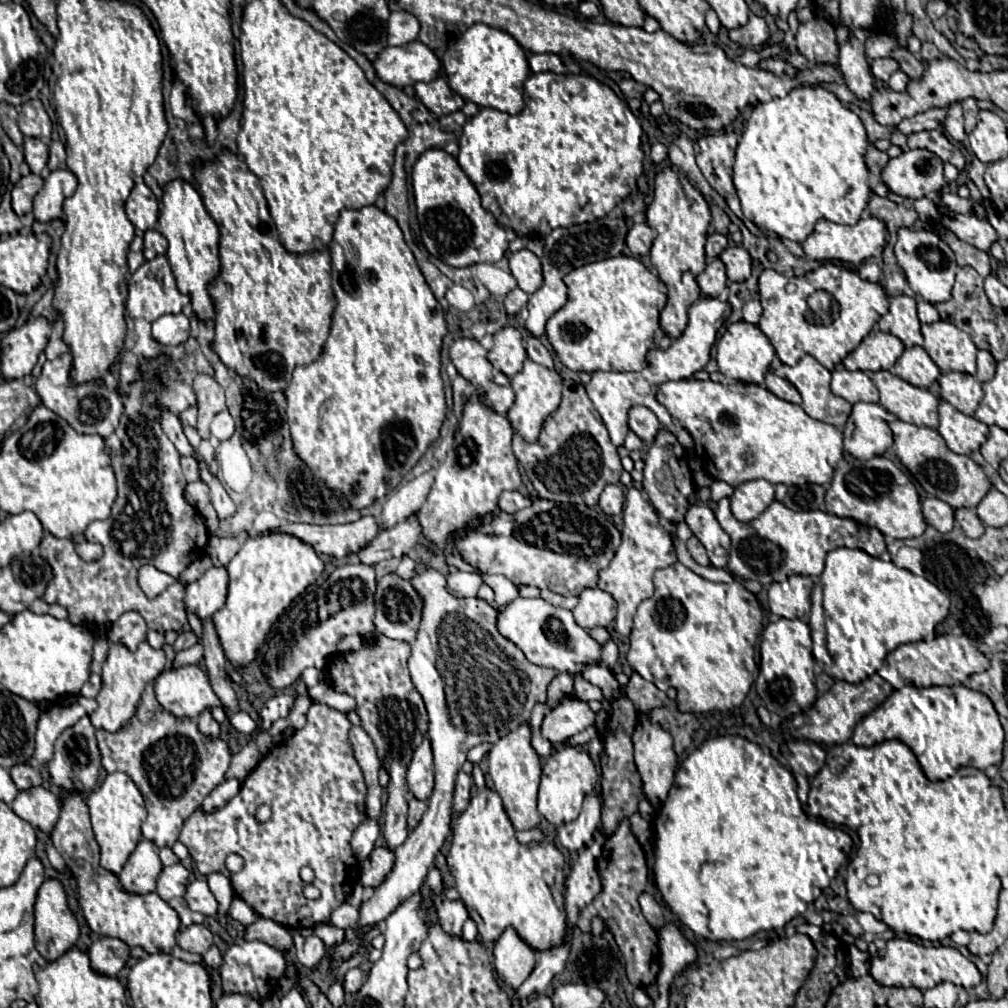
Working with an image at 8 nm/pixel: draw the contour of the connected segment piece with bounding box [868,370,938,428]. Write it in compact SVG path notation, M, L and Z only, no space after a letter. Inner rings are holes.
M888 370L868 372L880 392L880 406L902 422L938 428L938 398L926 388L916 388Z

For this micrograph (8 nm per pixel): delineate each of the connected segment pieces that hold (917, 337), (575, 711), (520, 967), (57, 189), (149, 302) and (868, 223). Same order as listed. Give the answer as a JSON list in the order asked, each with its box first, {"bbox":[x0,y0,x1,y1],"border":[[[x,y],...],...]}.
[{"bbox":[878,296,922,348],"border":[[[894,296],[890,300],[890,308],[884,316],[880,316],[878,322],[882,332],[888,332],[902,340],[906,348],[920,346],[922,334],[920,334],[920,320],[916,316],[916,300],[910,296]]]},{"bbox":[542,698,594,744],"border":[[[566,698],[560,702],[542,722],[542,736],[552,744],[562,744],[570,736],[582,732],[594,724],[594,712],[586,702],[576,698]]]},{"bbox":[494,928,536,988],"border":[[[508,928],[494,946],[494,968],[498,978],[510,986],[518,988],[526,976],[534,970],[536,950],[532,950],[516,932]]]},{"bbox":[34,170,78,222],"border":[[[54,170],[46,180],[44,188],[34,198],[34,216],[38,222],[50,222],[56,218],[62,218],[62,202],[66,196],[74,194],[74,188],[78,186],[76,176],[70,170]]]},{"bbox":[126,256,190,322],"border":[[[156,256],[154,260],[144,262],[130,278],[128,282],[128,298],[126,298],[126,312],[132,318],[144,318],[148,322],[154,322],[162,314],[180,314],[184,306],[190,304],[190,298],[186,294],[180,294],[176,288],[174,274],[170,272],[170,264],[166,256]]]},{"bbox":[800,216,886,264],"border":[[[870,216],[870,218],[862,218],[858,220],[854,226],[840,226],[828,220],[818,220],[818,224],[814,226],[814,232],[800,242],[804,256],[812,258],[812,260],[844,260],[844,262],[854,262],[860,264],[862,260],[870,258],[870,256],[880,256],[884,250],[884,238],[886,238],[886,226],[882,224],[882,220]]]}]

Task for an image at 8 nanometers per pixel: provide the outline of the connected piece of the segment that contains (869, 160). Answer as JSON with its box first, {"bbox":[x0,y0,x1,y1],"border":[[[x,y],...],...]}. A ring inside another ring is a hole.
{"bbox":[864,146,890,174],"border":[[[870,146],[868,152],[866,152],[866,156],[864,156],[864,162],[866,162],[866,166],[868,166],[868,170],[870,170],[872,174],[880,174],[882,168],[886,166],[886,160],[890,160],[888,154],[876,150],[874,146]]]}

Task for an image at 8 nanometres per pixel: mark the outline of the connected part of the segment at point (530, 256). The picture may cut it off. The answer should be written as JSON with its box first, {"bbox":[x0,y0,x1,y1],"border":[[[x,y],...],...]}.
{"bbox":[510,250,542,294],"border":[[[518,250],[510,256],[510,270],[518,282],[518,286],[526,294],[534,294],[542,286],[542,268],[540,260],[530,250]]]}

